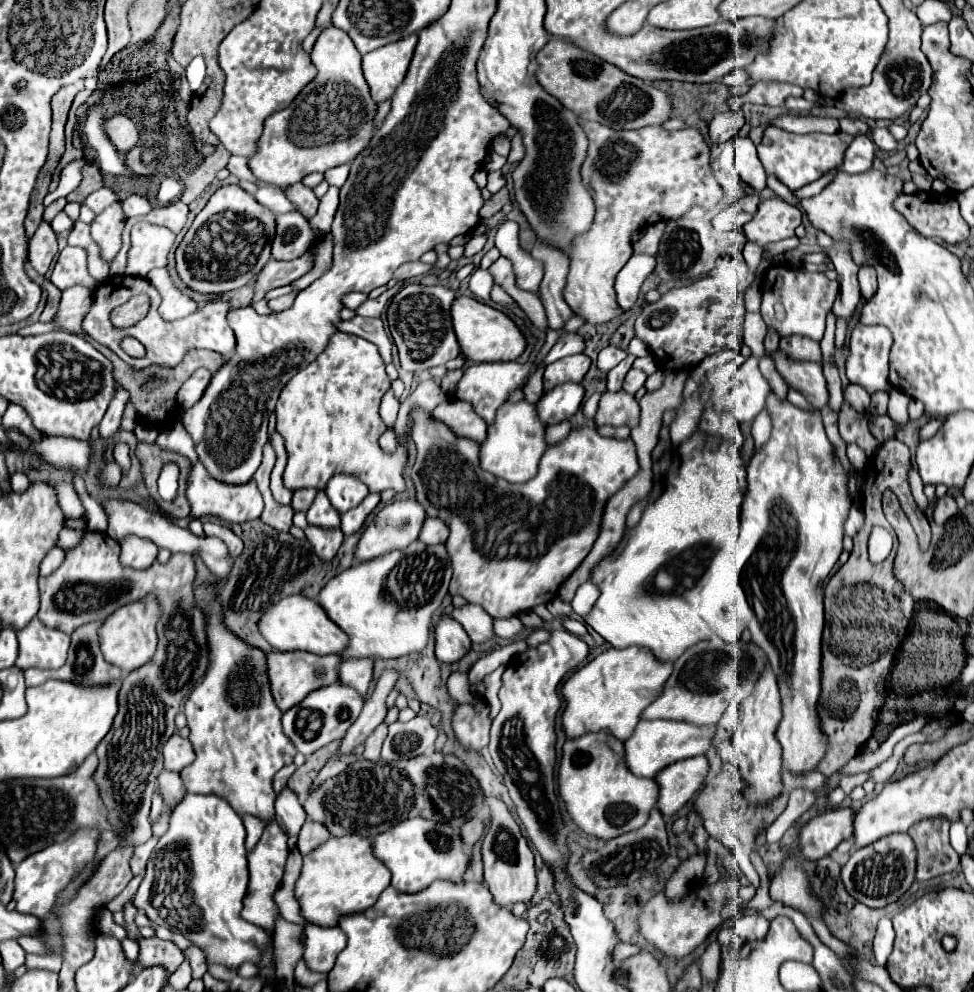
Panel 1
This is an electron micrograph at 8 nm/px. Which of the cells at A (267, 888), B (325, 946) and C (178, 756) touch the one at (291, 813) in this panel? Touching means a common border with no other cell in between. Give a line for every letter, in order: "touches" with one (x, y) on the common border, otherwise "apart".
A: touches (280, 828)
B: apart
C: apart

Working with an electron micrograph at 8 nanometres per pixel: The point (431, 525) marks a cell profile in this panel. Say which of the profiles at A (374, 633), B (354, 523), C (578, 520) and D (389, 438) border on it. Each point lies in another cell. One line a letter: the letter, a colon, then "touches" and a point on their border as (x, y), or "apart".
A: touches (430, 545)
B: apart
C: touches (444, 524)
D: apart

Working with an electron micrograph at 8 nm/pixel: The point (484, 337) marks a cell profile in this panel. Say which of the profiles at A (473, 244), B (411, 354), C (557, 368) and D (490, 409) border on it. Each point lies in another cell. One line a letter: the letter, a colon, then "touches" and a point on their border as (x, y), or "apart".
A: apart
B: touches (452, 326)
C: apart
D: touches (490, 361)

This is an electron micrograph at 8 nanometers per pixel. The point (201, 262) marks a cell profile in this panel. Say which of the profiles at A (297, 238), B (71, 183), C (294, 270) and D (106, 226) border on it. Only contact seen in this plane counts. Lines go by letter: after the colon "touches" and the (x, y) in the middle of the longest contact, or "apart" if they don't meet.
A: touches (272, 236)
B: apart
C: touches (261, 270)
D: apart

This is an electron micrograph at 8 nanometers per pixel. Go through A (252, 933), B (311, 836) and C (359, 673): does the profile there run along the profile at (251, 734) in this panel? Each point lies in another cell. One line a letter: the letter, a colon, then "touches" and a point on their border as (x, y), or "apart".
A: touches (221, 797)
B: apart
C: apart

